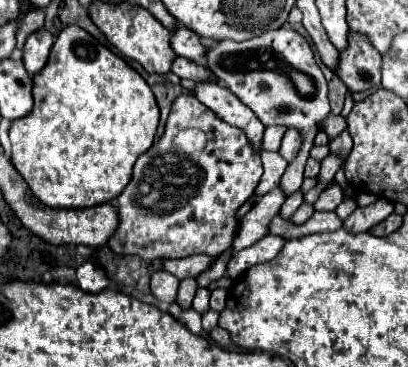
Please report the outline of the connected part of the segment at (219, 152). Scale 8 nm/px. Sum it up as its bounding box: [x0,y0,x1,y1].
[109,95,263,263]

